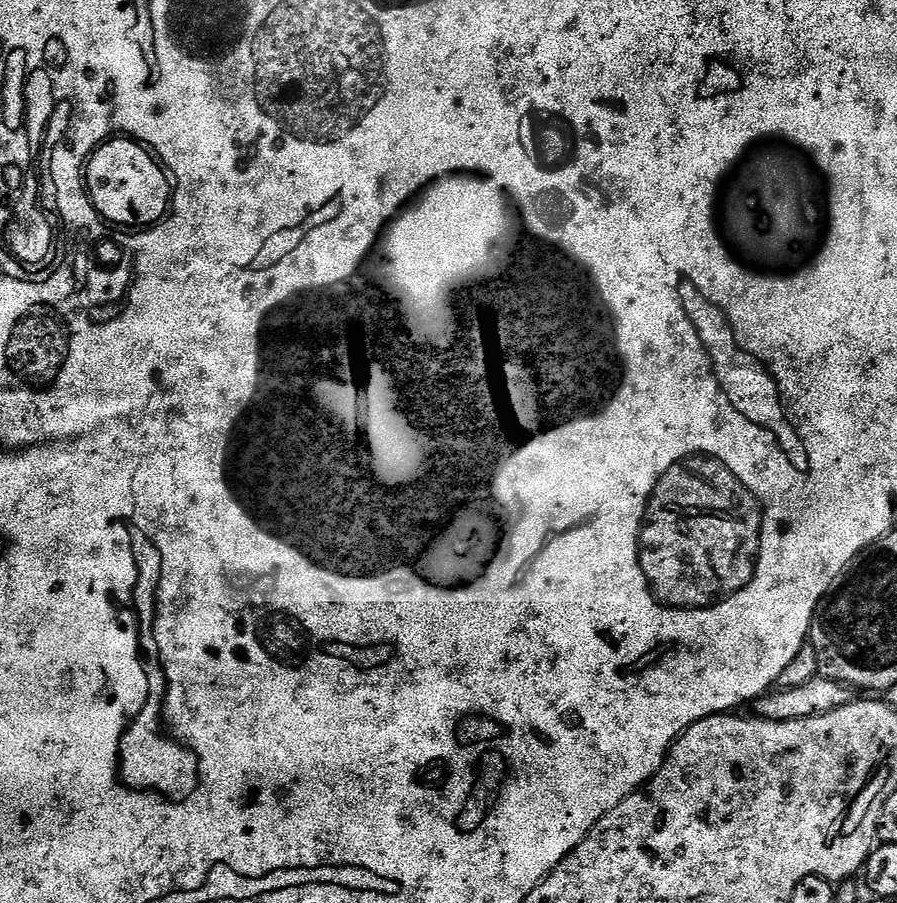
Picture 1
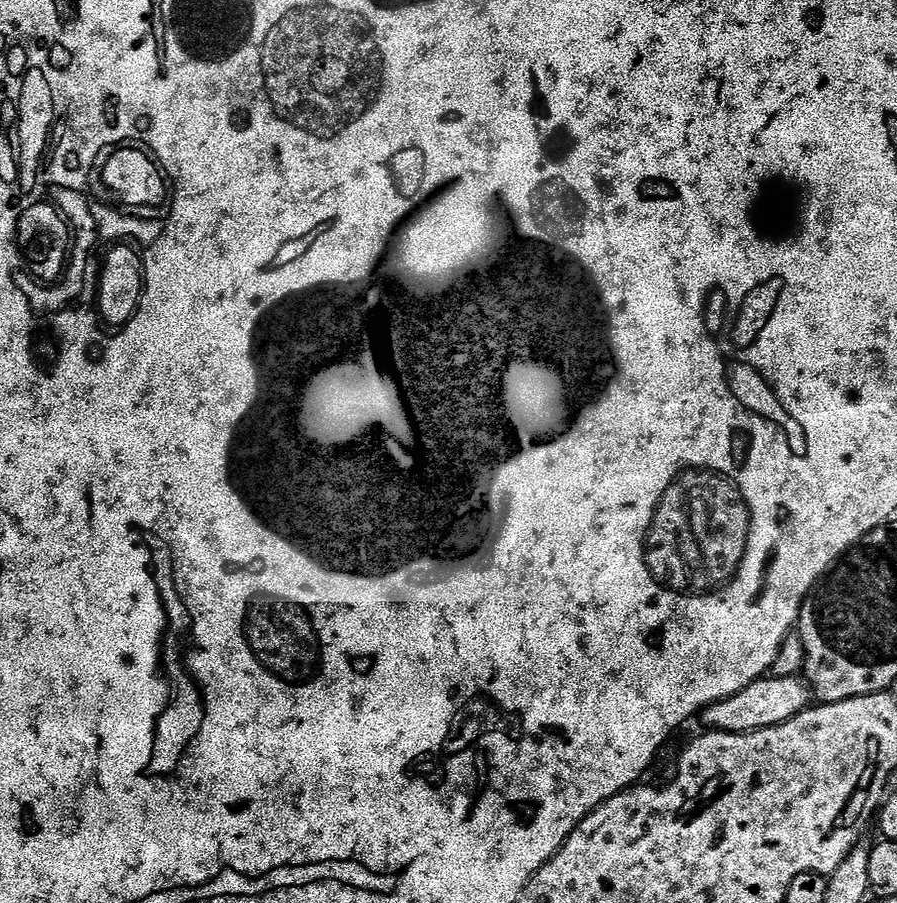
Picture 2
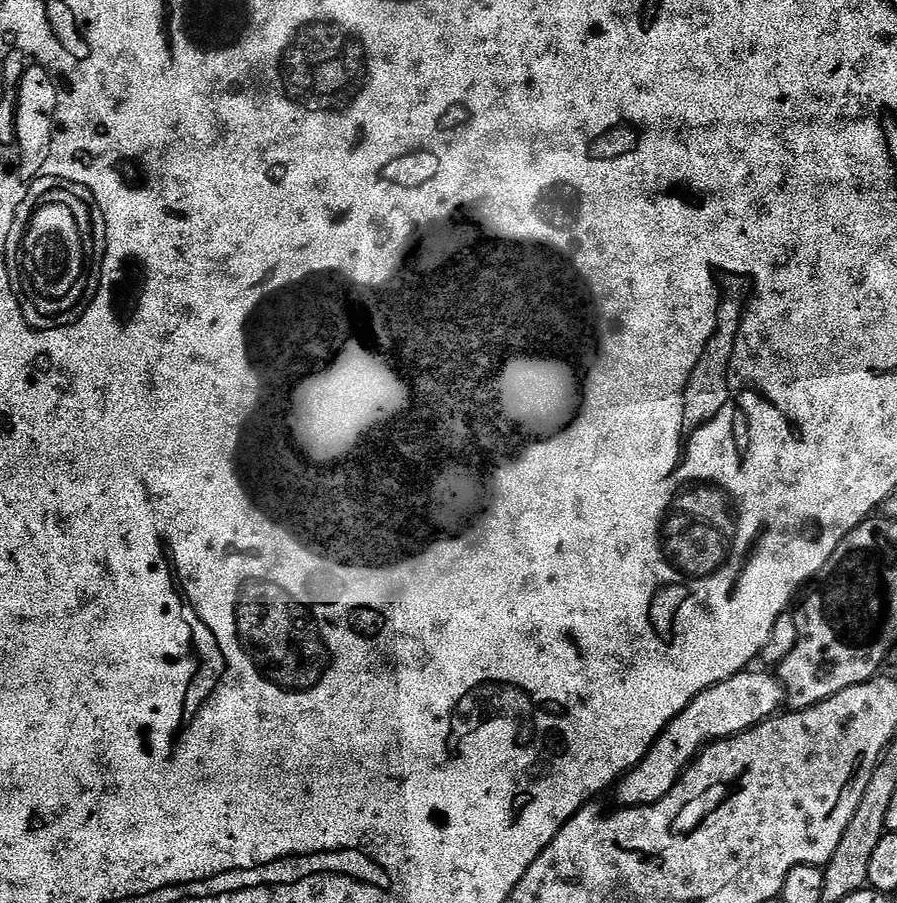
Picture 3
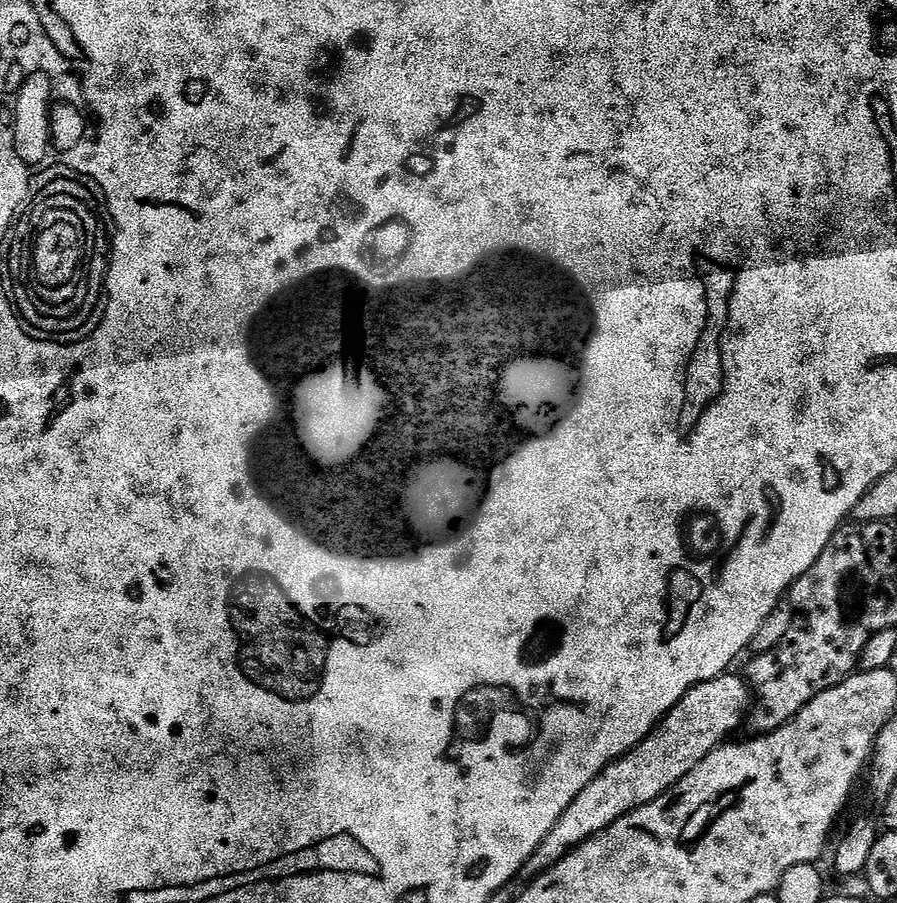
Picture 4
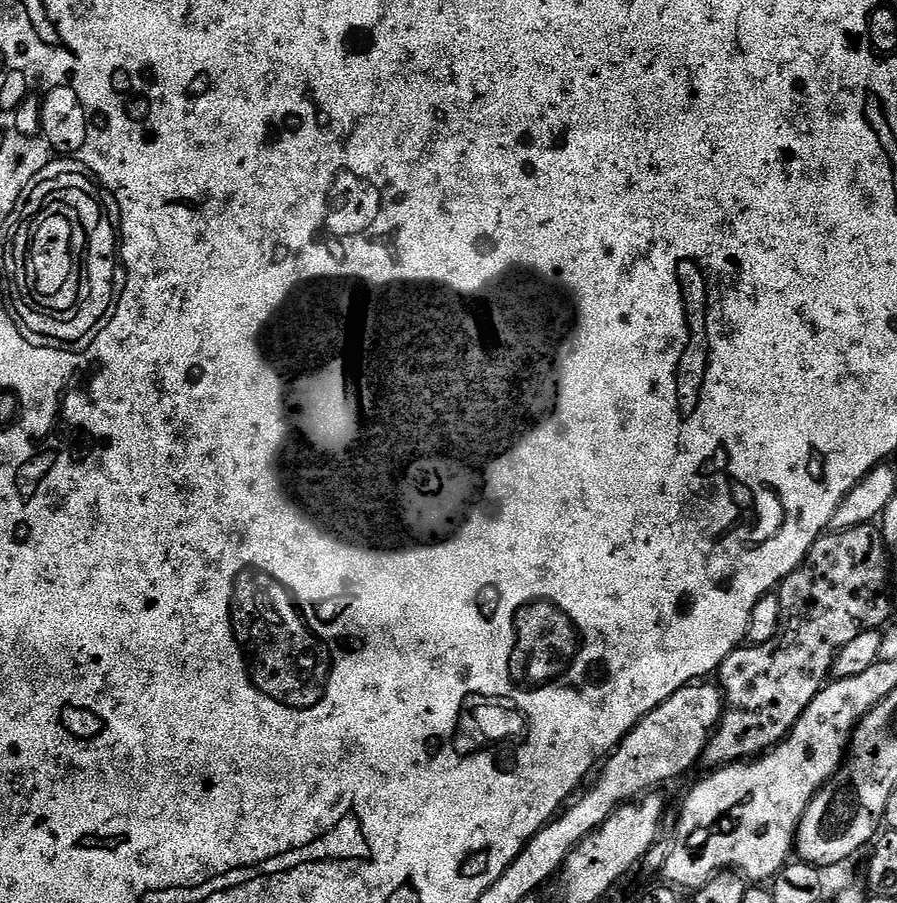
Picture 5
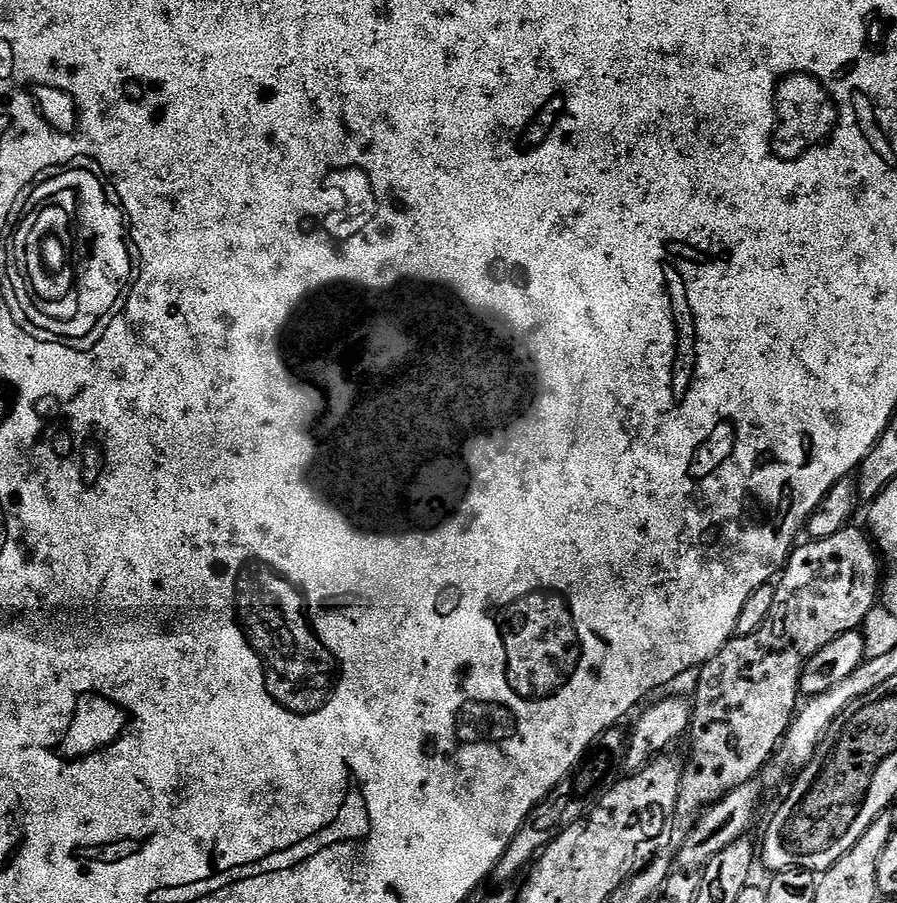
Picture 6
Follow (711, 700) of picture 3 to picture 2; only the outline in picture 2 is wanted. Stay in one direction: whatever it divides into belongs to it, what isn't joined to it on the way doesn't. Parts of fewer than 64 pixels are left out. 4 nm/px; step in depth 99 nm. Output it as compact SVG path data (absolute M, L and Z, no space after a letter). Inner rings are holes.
M771 674L750 682L736 694L730 694L725 700L718 700L705 708L702 713L703 727L718 732L753 732L770 726L785 724L802 714L813 703L812 689L807 680L800 676L778 678Z

